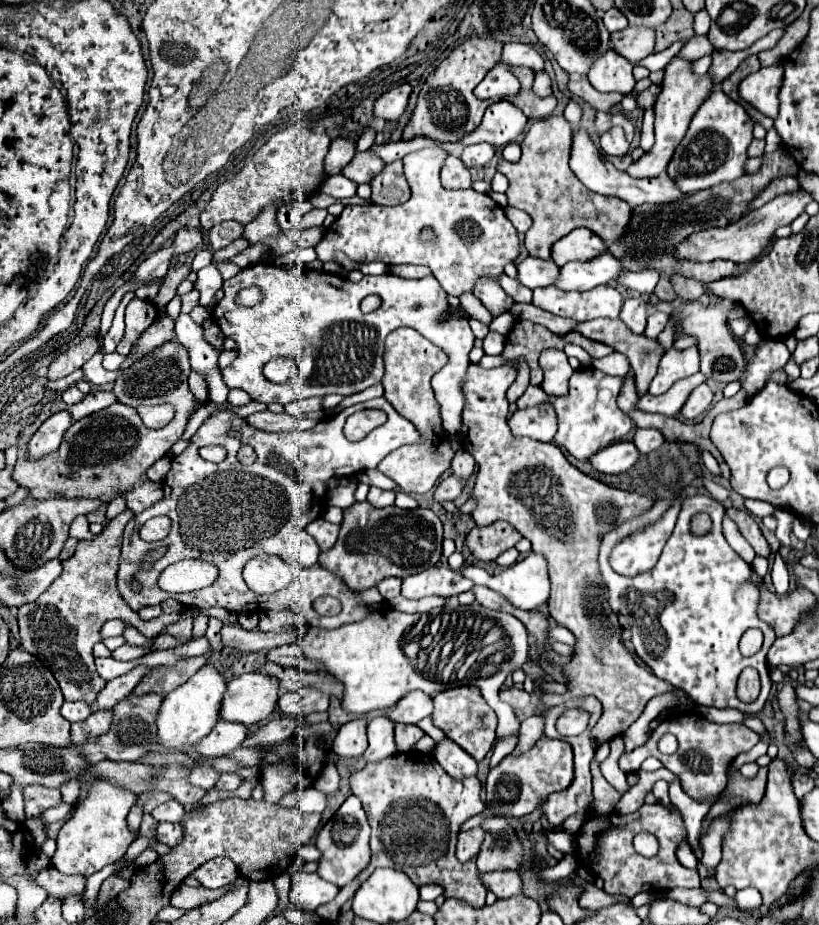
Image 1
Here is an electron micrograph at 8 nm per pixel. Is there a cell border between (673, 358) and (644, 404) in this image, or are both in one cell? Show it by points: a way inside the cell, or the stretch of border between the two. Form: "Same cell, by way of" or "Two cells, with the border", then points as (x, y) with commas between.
Two cells, with the border (648, 392), (653, 396), (664, 394), (679, 380), (691, 377), (699, 372)

